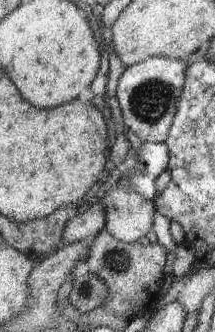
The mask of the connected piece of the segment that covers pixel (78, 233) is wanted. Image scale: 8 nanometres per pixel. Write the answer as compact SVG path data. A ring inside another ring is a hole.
M101 204L91 206L88 210L73 217L65 226L65 242L61 245L68 245L77 241L82 241L87 236L97 236L104 229L104 208Z

